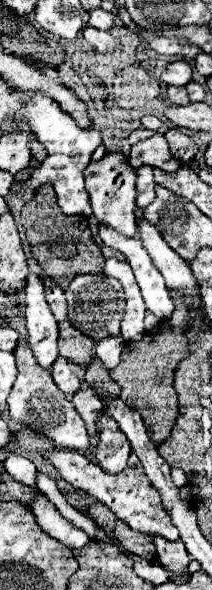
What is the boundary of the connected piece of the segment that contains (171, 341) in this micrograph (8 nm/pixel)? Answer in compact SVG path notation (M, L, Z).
M175 302L175 312L171 314L171 322L163 320L161 330L147 332L143 340L139 342L127 342L121 352L119 366L111 372L111 378L121 386L121 400L129 404L129 408L135 408L141 418L145 420L145 426L149 430L149 438L153 444L163 444L169 436L175 418L177 418L177 392L173 386L173 376L181 360L189 356L189 340L185 332L189 330L189 312L185 306Z

